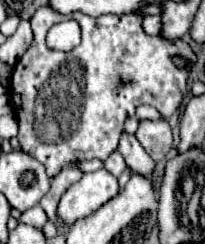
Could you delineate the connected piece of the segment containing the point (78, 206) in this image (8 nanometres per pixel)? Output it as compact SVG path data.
M100 168L96 172L84 174L60 198L58 218L64 226L72 226L76 220L96 212L116 194L118 194L118 180L108 170Z

